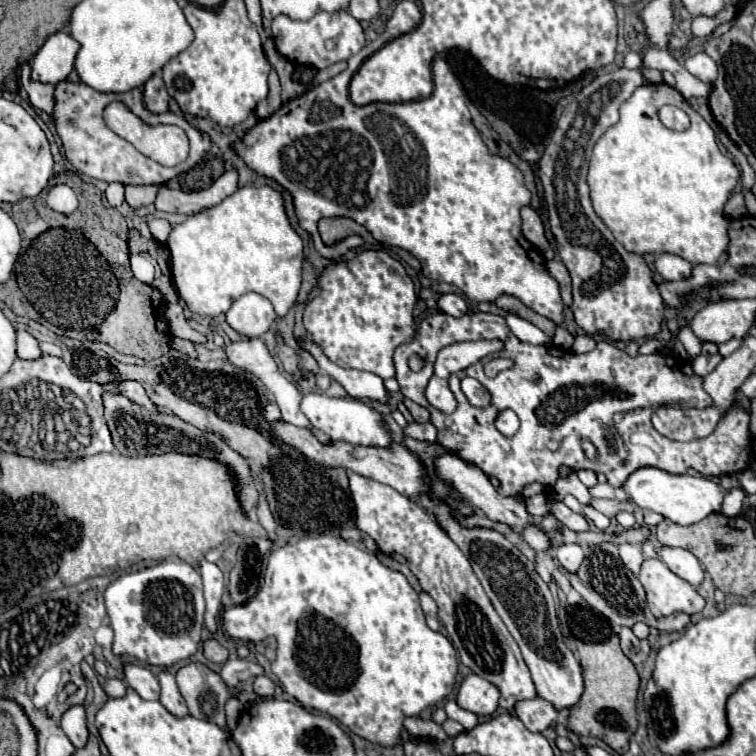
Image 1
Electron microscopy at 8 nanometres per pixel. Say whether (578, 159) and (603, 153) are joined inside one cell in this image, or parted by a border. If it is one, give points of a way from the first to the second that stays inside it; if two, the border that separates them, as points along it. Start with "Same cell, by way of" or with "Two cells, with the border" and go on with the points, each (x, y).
Two cells, with the border (588, 186), (587, 173), (589, 172), (589, 161), (591, 160), (594, 146), (602, 137), (602, 134), (605, 134), (612, 127)

